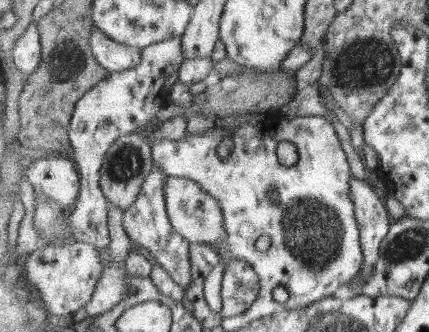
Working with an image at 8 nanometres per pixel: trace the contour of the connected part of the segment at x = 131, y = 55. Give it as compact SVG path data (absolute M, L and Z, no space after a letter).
M93 25L88 41L93 56L108 72L121 72L142 63L142 51L139 48L104 37L103 31L96 25Z

